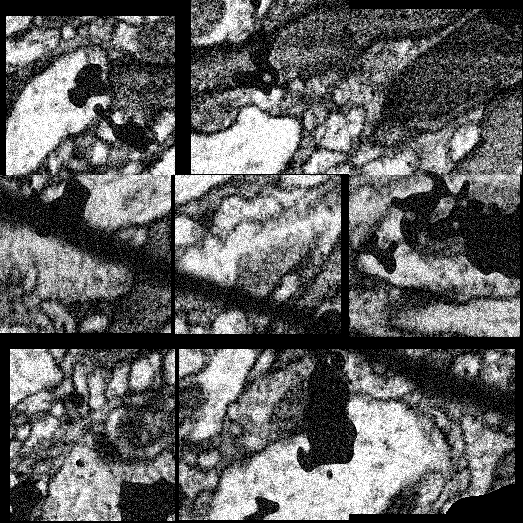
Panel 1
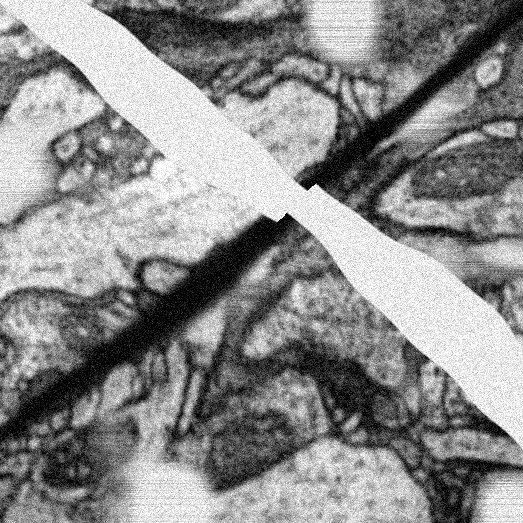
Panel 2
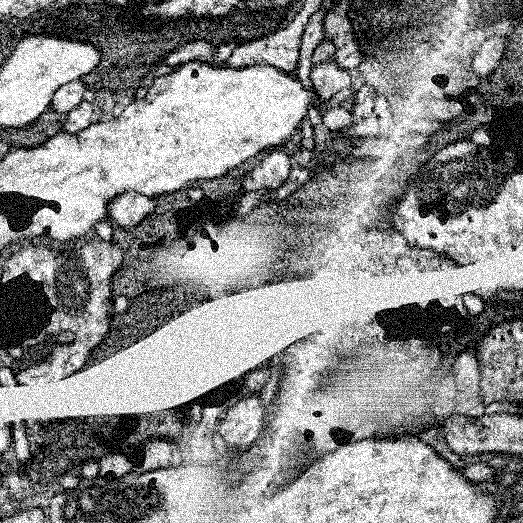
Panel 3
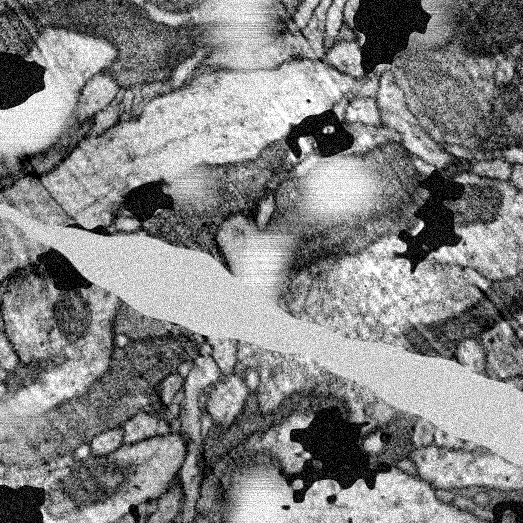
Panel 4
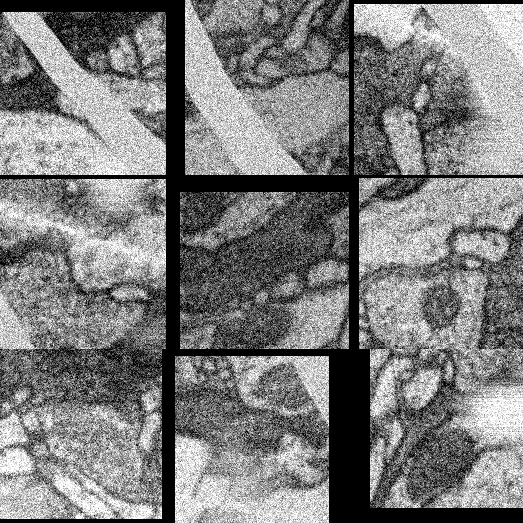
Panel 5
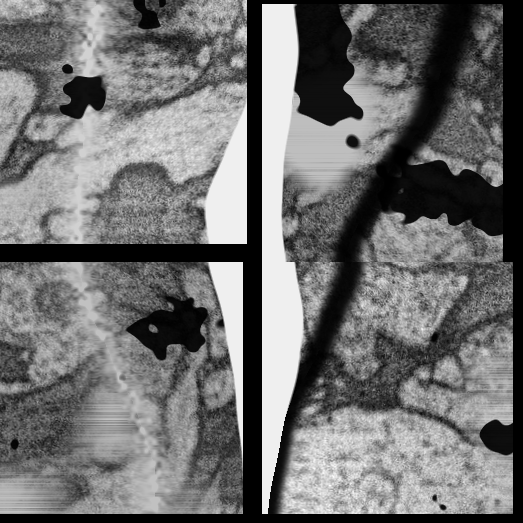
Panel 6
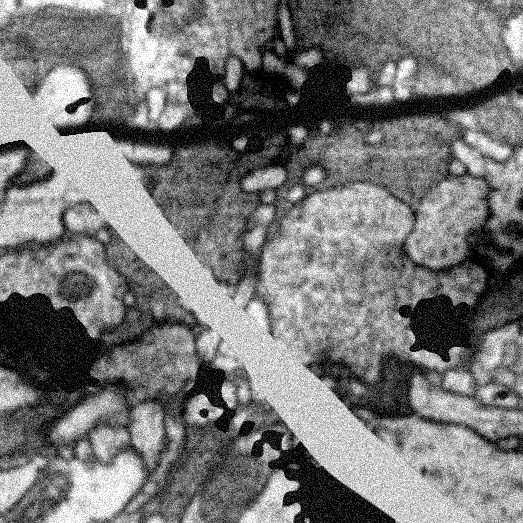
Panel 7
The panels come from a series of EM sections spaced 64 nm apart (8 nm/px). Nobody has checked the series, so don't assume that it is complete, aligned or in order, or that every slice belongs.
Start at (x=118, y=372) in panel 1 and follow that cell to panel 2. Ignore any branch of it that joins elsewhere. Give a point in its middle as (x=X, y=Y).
(x=60, y=421)

